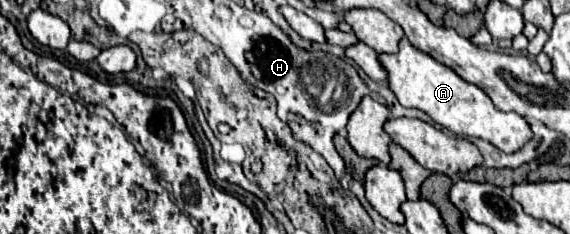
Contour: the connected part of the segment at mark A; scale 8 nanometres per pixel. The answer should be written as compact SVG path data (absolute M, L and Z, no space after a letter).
M406 38L400 40L400 50L396 54L380 54L378 60L382 68L386 68L390 90L396 94L398 102L406 108L426 112L436 124L442 124L450 132L478 136L508 154L520 150L532 138L530 126L522 116L498 110L480 88L464 82L452 68L440 66L432 56L414 50Z

